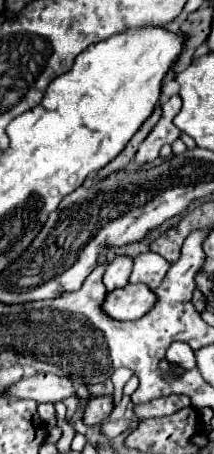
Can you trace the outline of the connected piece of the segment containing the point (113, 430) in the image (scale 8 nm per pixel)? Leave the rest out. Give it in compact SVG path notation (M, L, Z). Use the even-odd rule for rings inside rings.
M119 419L119 421L107 421L107 423L103 423L103 433L107 435L107 437L117 437L119 433L123 433L123 431L127 431L129 429L129 423L131 421L127 421L127 419Z

